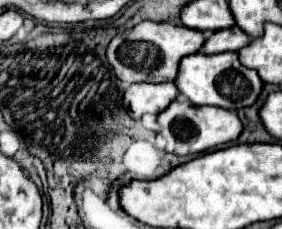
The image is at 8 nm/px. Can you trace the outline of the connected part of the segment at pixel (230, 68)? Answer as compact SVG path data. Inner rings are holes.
M223 52L223 54L191 54L181 60L179 66L179 78L177 78L177 88L183 96L187 96L195 106L219 106L227 110L239 110L253 106L257 98L261 96L263 82L255 70L245 68L239 62L237 52Z

